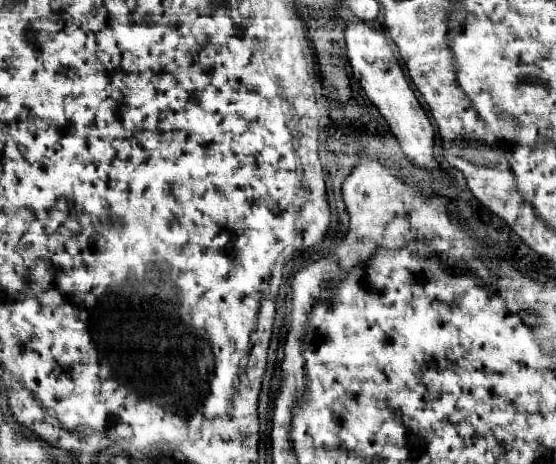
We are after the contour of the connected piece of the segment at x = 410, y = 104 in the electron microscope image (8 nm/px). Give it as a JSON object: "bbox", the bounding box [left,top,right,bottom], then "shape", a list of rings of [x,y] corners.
{"bbox":[345,21,437,169],"shape":[[[351,21],[351,23],[345,23],[345,43],[347,43],[347,57],[353,67],[353,75],[359,79],[367,99],[387,119],[391,131],[395,133],[395,137],[401,143],[403,153],[417,165],[421,165],[425,169],[435,169],[437,161],[433,159],[433,151],[431,151],[433,125],[427,119],[425,111],[421,109],[409,83],[405,81],[405,75],[403,75],[401,67],[397,65],[397,59],[393,55],[393,49],[391,49],[385,33],[381,29],[377,29],[373,23]]]}

